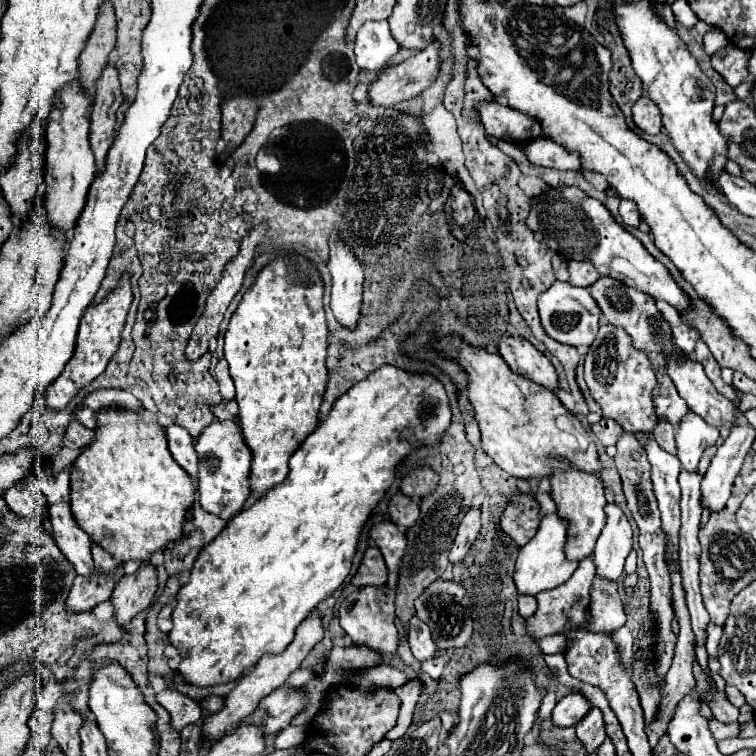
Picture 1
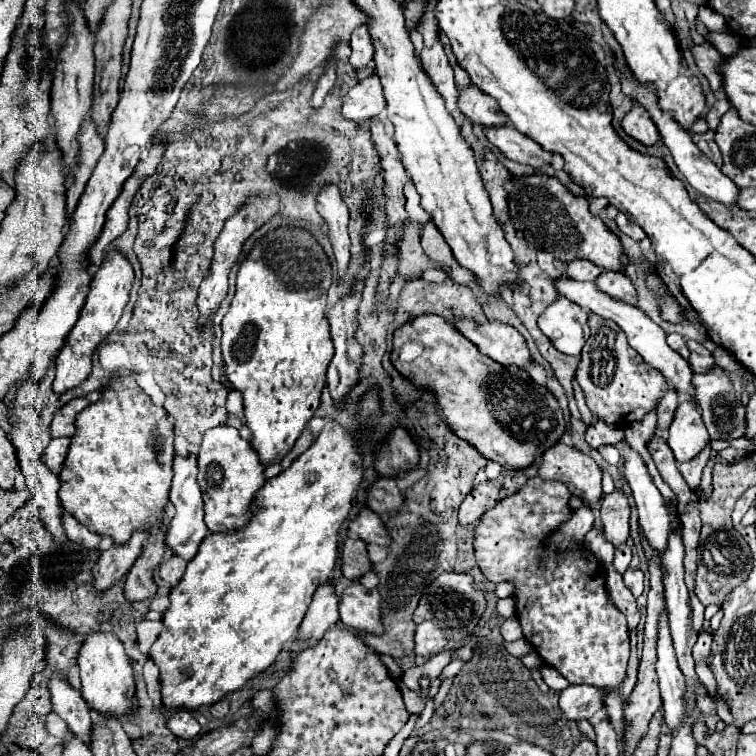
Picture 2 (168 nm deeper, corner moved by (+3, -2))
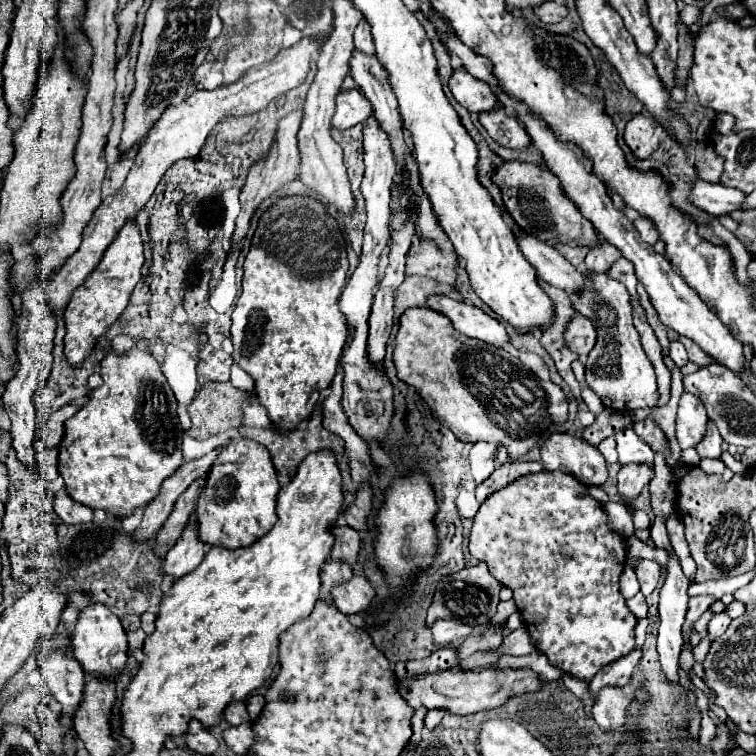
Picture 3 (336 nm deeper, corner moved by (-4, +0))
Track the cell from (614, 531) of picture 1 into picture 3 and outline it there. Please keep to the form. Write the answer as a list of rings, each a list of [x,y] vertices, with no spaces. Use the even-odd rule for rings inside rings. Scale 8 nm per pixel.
[[[623,465],[619,471],[619,497],[631,503],[641,489],[653,479],[655,471],[651,465]]]

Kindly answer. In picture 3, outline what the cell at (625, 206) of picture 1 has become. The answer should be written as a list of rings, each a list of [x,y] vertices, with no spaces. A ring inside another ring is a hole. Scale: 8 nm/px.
[[[639,217],[633,223],[635,223],[635,227],[637,227],[637,231],[639,231],[643,241],[647,241],[649,245],[655,245],[659,241],[659,231],[657,231],[653,221],[649,221],[647,217]]]

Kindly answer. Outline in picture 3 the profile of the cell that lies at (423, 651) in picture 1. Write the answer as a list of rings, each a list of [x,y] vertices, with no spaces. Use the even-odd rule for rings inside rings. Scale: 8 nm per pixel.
[[[439,619],[439,621],[435,621],[431,631],[433,631],[435,645],[445,647],[445,645],[453,645],[455,641],[463,641],[465,637],[469,637],[471,631],[473,631],[473,625],[463,625],[459,621],[443,621],[443,619]]]

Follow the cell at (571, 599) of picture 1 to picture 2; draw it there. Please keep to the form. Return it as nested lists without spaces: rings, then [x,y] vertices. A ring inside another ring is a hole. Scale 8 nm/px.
[[[510,617],[510,619],[506,619],[506,621],[502,623],[502,637],[504,637],[506,641],[516,641],[516,639],[522,639],[522,637],[524,637],[522,627],[520,627],[520,623],[518,623],[516,617]]]

